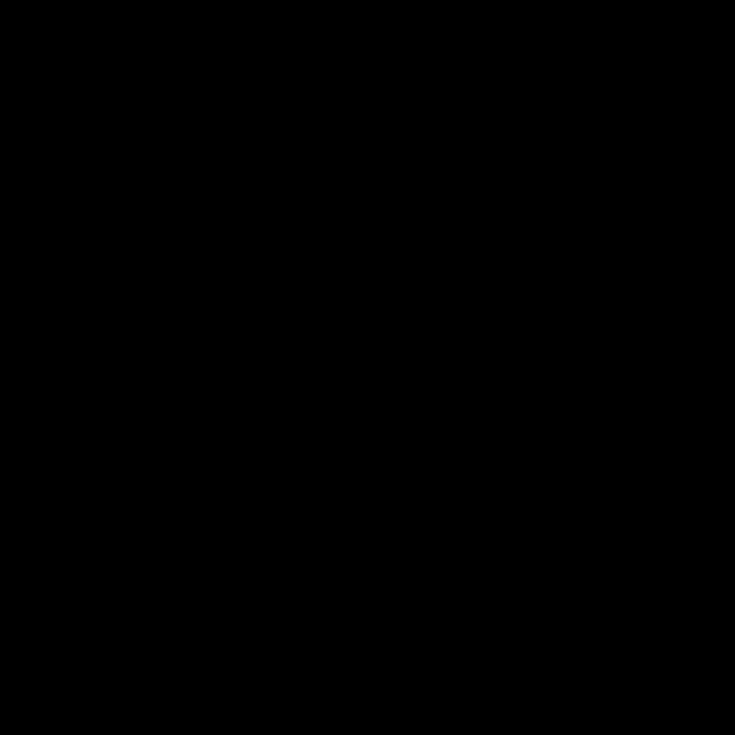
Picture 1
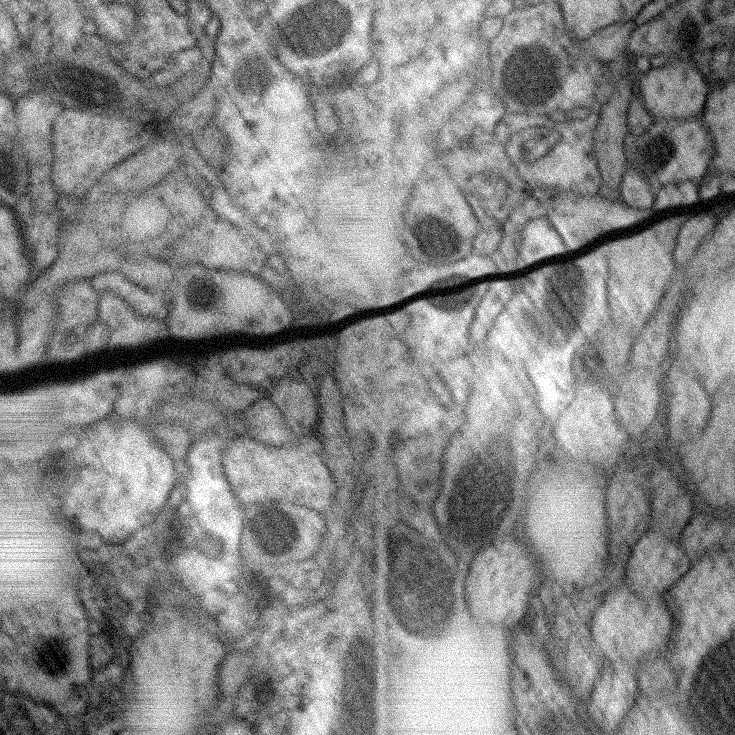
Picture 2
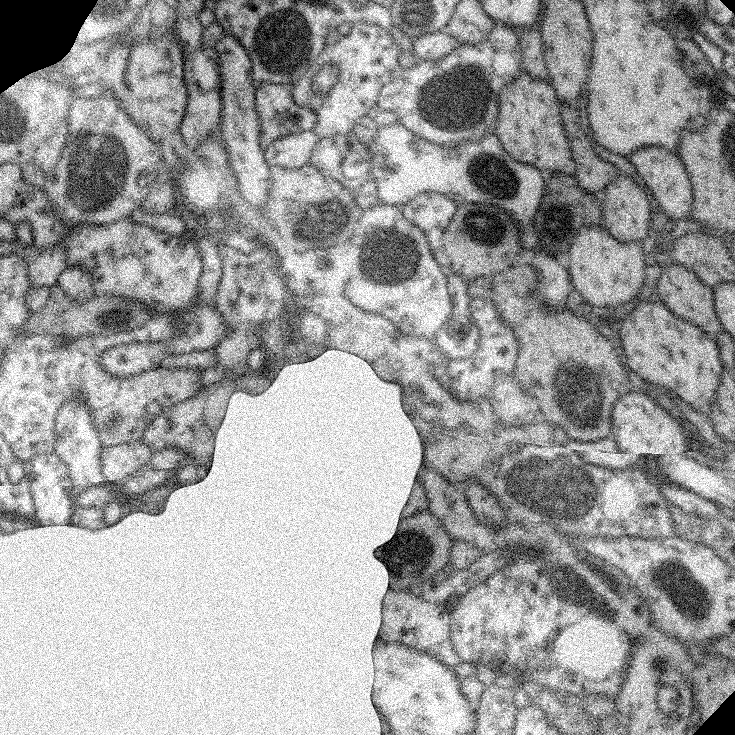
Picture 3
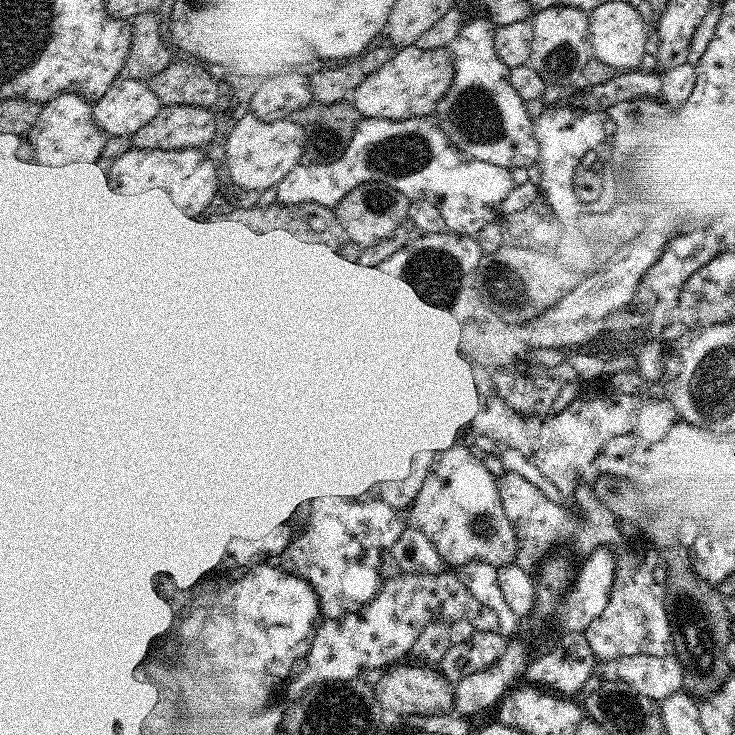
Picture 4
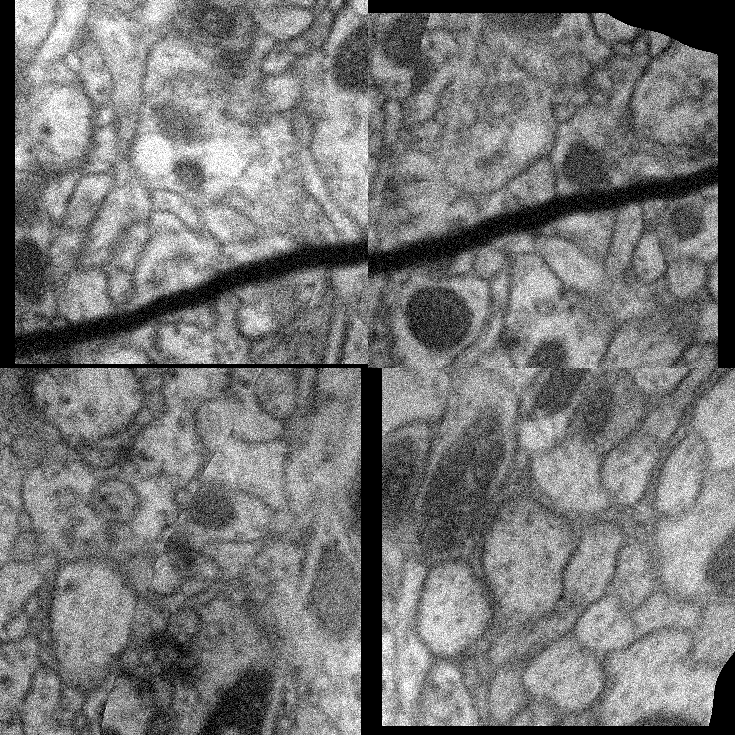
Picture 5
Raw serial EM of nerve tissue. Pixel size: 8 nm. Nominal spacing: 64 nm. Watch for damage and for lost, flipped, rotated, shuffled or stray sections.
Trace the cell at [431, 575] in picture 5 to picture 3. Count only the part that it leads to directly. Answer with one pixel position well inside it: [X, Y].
[646, 434]

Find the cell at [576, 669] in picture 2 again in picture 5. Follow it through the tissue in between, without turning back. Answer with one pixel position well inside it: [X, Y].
[506, 695]

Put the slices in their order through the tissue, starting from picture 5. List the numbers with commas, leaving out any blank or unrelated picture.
5, 2, 4, 3

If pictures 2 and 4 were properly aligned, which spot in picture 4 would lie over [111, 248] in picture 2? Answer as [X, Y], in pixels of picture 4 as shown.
[534, 611]

